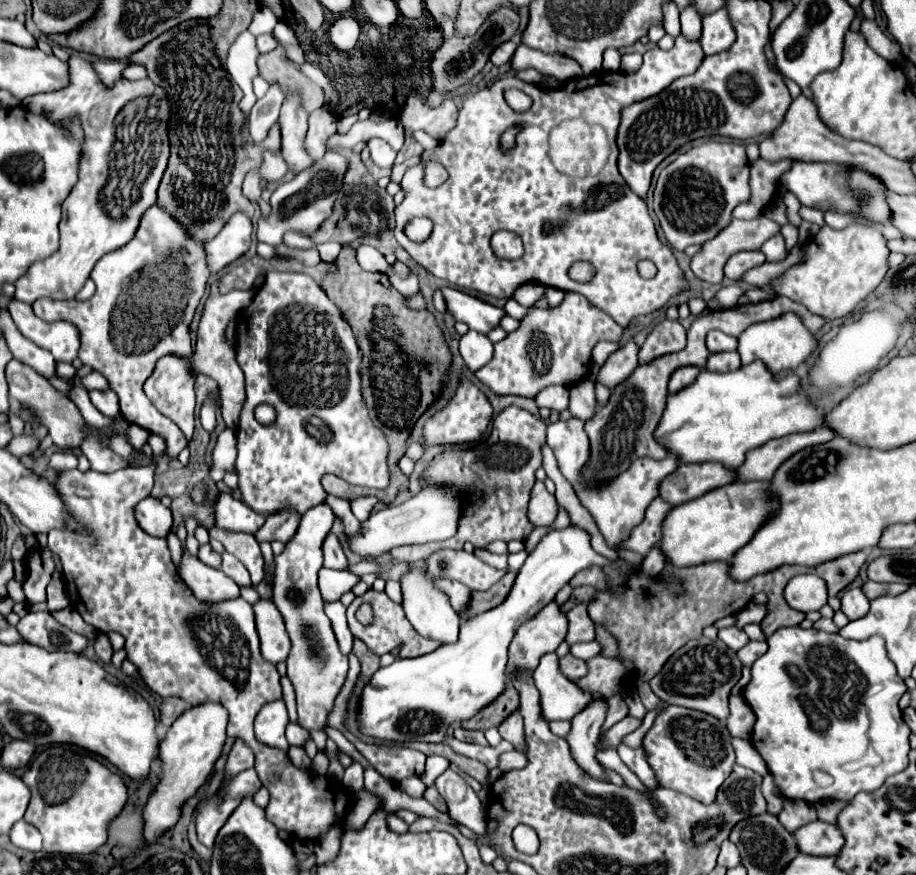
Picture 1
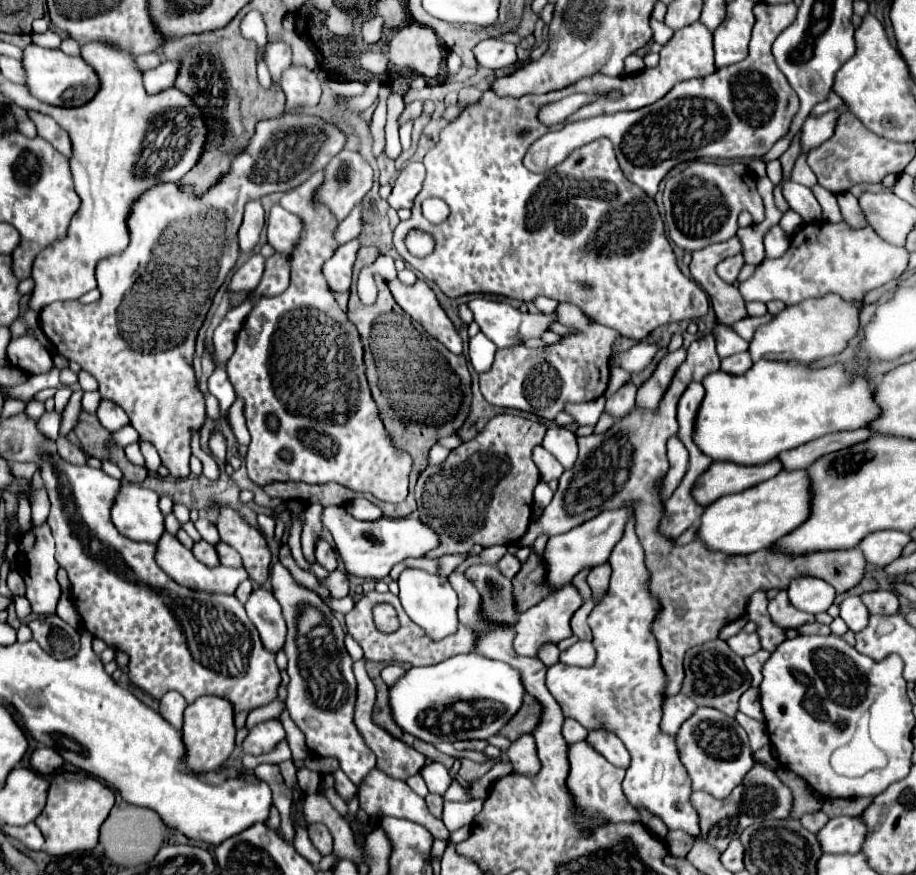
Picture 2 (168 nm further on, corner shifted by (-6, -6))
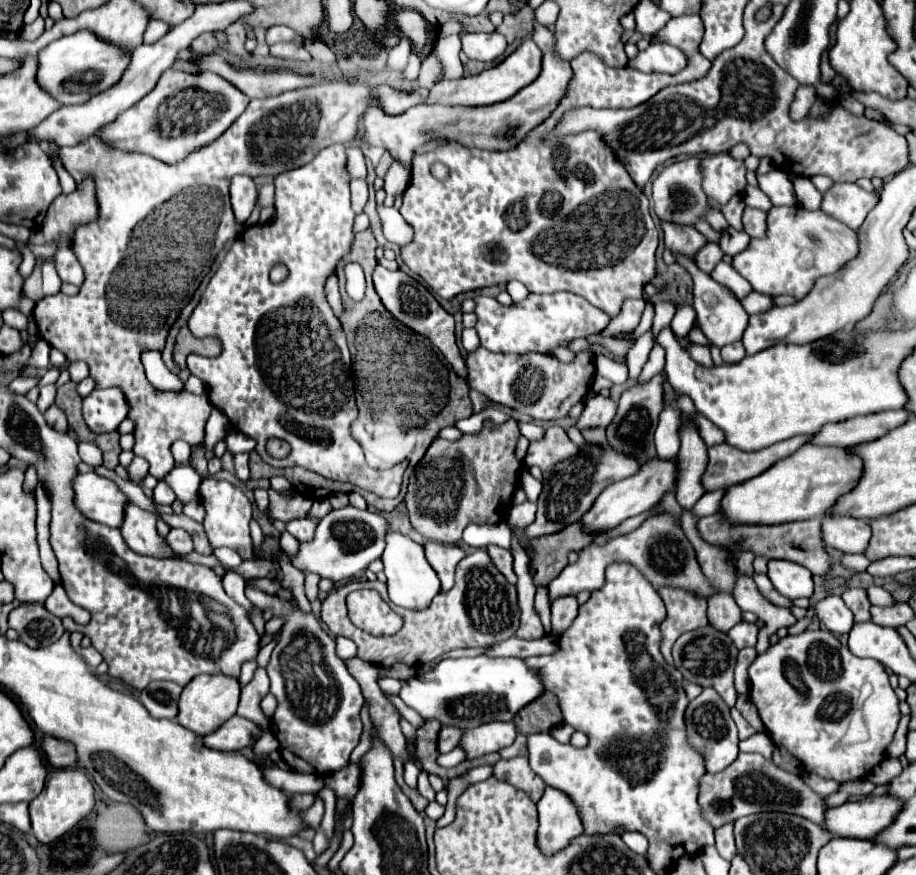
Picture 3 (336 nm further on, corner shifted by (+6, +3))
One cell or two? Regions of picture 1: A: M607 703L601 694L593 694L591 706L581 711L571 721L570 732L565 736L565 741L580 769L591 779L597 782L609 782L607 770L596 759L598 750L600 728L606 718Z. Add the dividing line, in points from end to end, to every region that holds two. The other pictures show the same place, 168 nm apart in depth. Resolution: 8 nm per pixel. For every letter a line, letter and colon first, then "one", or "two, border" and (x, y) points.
A: one

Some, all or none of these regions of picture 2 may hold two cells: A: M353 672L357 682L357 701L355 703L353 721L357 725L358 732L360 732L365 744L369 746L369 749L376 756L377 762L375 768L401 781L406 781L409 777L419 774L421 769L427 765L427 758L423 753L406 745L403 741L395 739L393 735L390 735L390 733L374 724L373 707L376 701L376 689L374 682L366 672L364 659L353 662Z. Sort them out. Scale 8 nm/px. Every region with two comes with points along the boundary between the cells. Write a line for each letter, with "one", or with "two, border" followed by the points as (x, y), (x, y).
A: one

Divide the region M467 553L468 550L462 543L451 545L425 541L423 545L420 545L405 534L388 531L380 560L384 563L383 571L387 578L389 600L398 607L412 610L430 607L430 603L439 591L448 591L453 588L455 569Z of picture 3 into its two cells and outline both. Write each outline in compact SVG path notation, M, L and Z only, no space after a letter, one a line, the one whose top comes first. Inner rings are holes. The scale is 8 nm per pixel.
M388 531L380 560L384 563L383 571L387 578L389 600L398 607L412 610L430 607L434 596L441 591L441 582L434 568L428 563L423 545L405 534Z
M425 541L423 544L428 563L436 572L441 582L441 591L451 590L455 582L455 569L458 562L467 556L466 546L460 543L441 544L441 542Z

